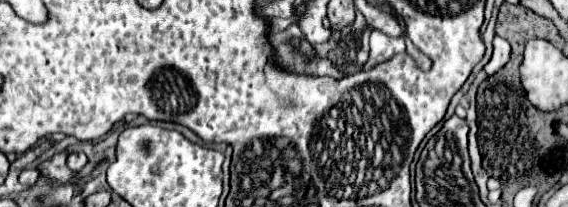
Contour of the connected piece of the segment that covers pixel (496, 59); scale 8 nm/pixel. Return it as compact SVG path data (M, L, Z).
M494 37L494 53L492 53L492 59L484 65L484 71L488 75L494 75L504 67L508 59L510 59L510 43L502 37Z

